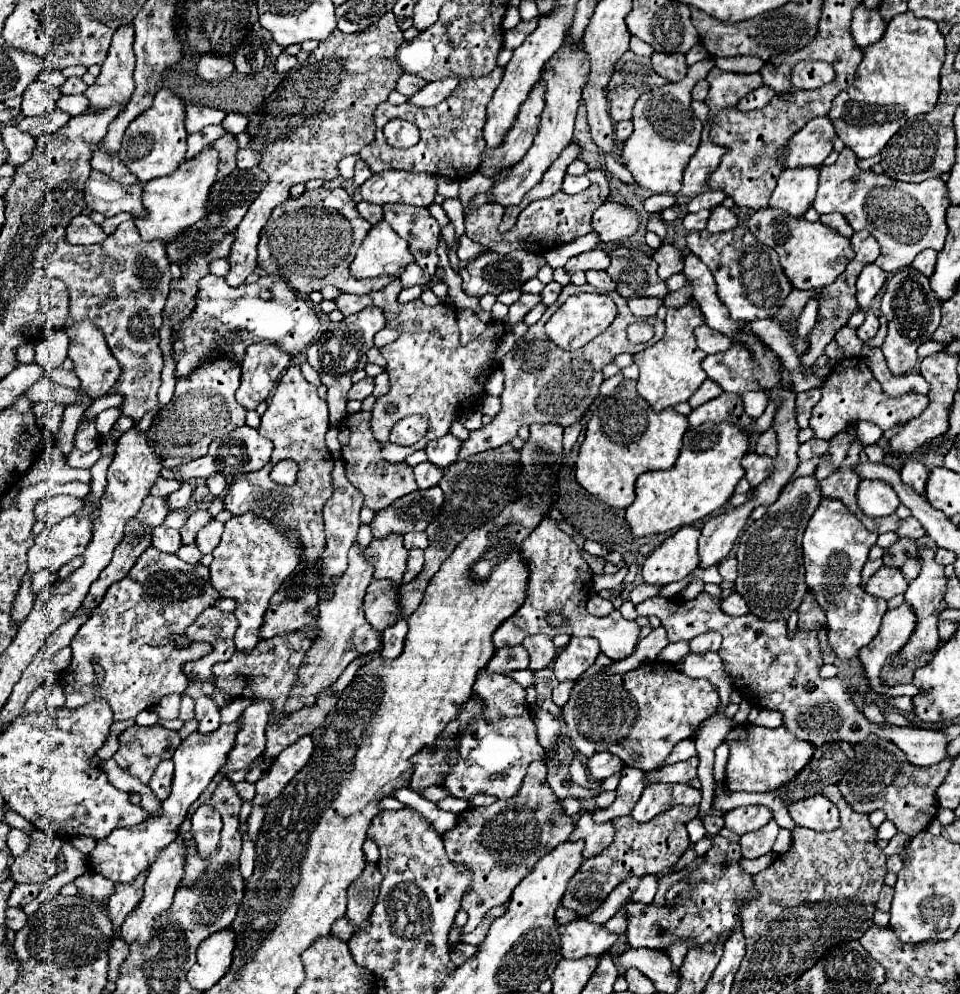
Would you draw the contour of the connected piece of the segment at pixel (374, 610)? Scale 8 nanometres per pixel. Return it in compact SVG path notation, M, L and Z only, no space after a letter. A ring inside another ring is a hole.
M373 579L363 599L367 621L375 631L383 631L385 627L393 625L399 617L391 617L397 609L397 591L393 589L388 579Z

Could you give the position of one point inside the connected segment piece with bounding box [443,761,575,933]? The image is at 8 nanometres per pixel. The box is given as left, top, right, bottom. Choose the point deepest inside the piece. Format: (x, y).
(500, 844)

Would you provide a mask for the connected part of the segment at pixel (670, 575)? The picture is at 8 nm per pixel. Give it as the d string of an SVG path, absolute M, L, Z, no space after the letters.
M681 527L667 537L643 563L643 579L649 585L667 585L687 577L699 567L697 539L701 531L697 527Z

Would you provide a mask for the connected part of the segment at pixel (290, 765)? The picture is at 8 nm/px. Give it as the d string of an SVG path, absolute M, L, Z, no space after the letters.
M309 735L297 739L297 743L283 749L279 757L273 761L271 769L257 781L257 795L253 799L253 805L267 805L273 797L277 797L281 789L295 777L295 773L303 769L311 753L313 741Z

